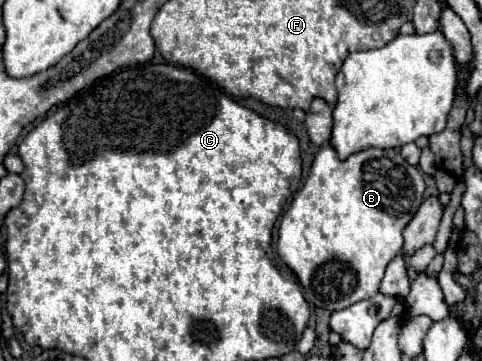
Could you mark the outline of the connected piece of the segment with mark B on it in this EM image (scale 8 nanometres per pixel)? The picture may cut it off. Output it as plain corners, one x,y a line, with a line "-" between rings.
331,143
323,145
311,163
303,187
281,217
277,241
277,253
297,275
305,291
305,299
315,307
339,311
373,297
379,291
387,263
401,253
401,231
423,203
423,193
423,173
417,167
411,167
397,149
369,147
341,161

